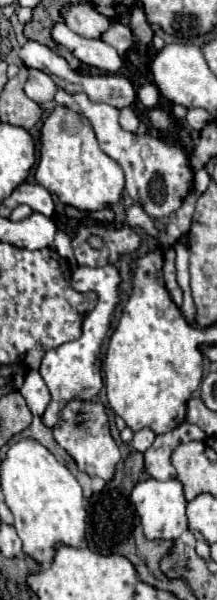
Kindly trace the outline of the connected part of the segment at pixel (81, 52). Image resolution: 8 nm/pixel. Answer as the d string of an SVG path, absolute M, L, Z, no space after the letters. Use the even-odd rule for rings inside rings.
M54 23L52 39L64 45L72 55L76 55L86 65L92 65L110 73L116 73L122 67L122 59L114 47L110 47L102 39L80 37L78 33L70 31L64 23Z

